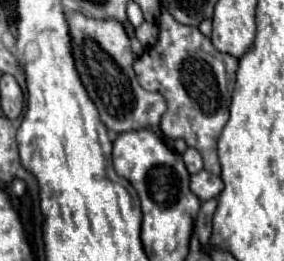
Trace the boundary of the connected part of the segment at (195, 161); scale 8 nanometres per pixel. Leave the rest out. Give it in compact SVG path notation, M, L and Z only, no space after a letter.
M188 148L182 154L182 160L184 160L184 164L186 164L190 174L196 174L196 172L202 170L202 156L200 156L200 152L196 148Z

